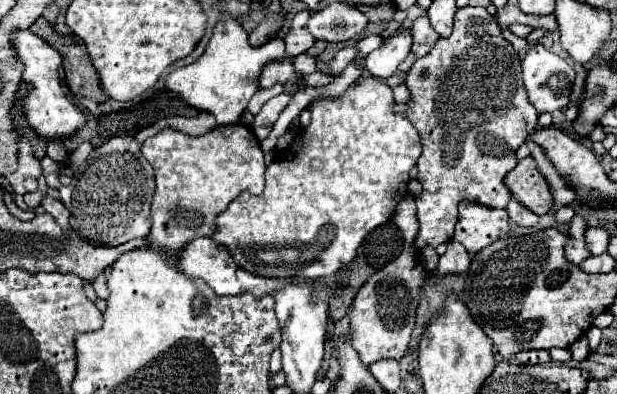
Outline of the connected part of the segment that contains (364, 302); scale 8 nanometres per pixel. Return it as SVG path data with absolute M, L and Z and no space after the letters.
M409 194L405 200L399 202L393 222L403 230L405 248L399 258L385 264L379 272L375 272L357 292L349 308L349 332L351 332L351 346L357 350L361 362L367 366L379 358L395 358L399 360L409 344L411 330L415 326L415 310L419 304L419 288L423 280L423 266L417 260L413 240L419 230L419 222L415 216L415 198Z

